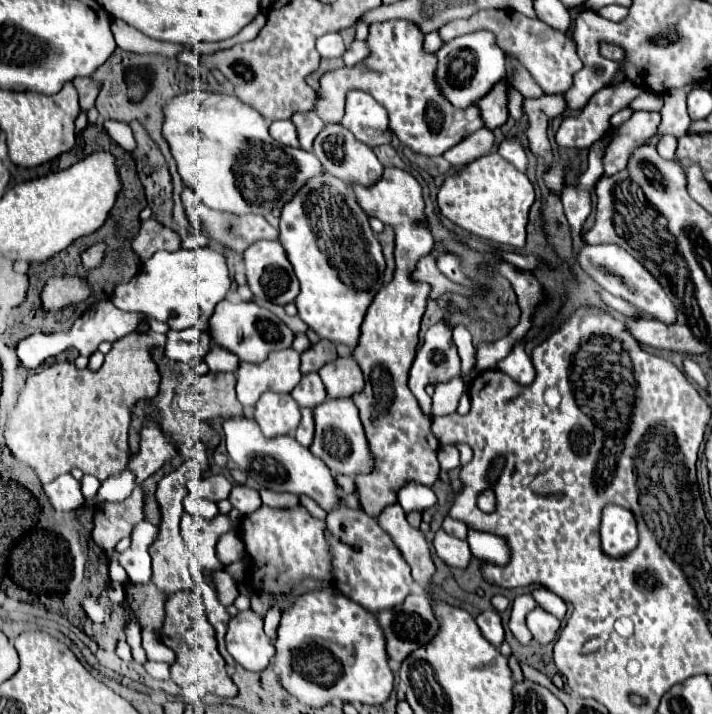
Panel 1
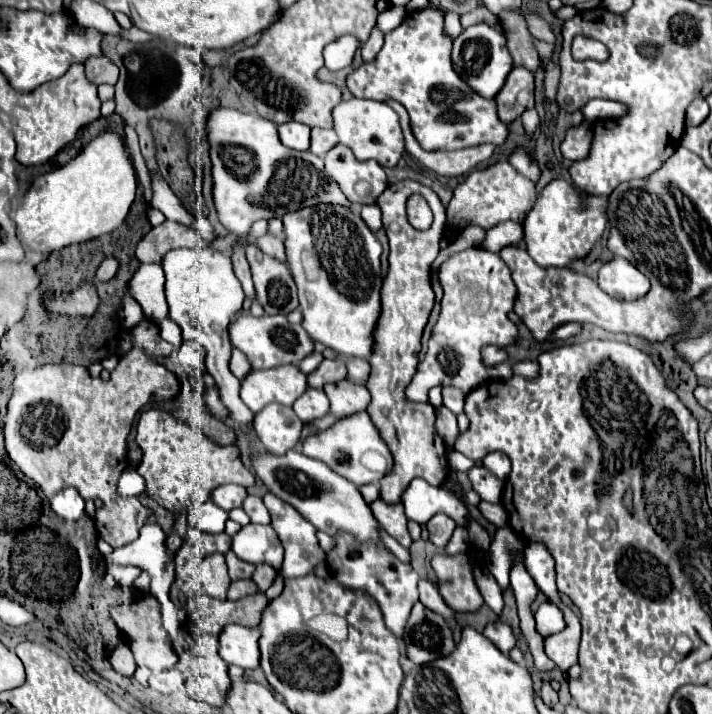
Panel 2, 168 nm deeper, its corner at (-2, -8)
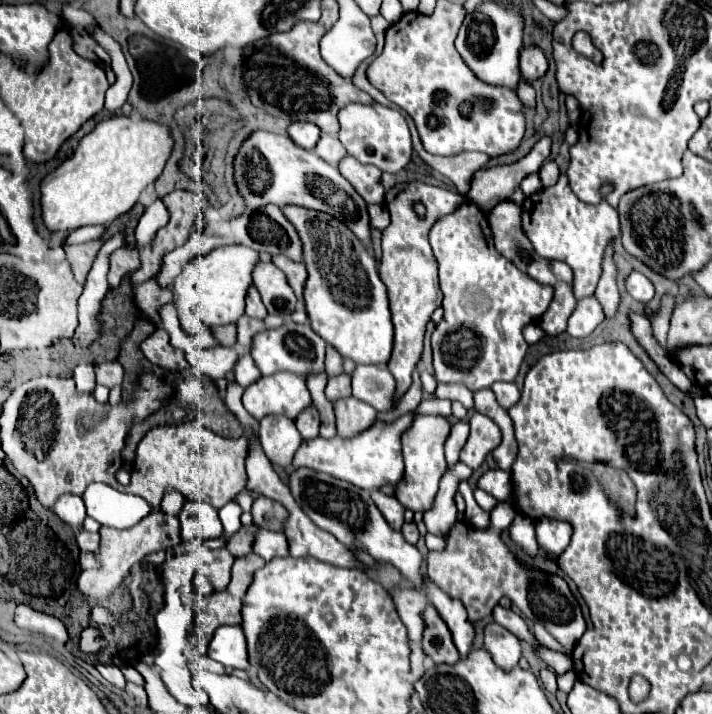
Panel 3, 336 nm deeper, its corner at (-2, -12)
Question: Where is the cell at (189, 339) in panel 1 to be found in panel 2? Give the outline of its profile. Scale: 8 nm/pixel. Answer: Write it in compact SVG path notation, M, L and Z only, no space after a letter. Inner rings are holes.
M186 340L178 350L178 360L180 360L180 364L188 364L202 374L206 372L206 350L198 342Z

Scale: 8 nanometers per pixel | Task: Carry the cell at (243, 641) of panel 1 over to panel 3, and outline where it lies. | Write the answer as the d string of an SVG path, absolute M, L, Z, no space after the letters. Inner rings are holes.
M220 626L214 632L208 656L212 660L224 664L228 670L232 670L232 668L246 670L250 666L250 662L248 662L246 636L244 636L242 628L240 626Z

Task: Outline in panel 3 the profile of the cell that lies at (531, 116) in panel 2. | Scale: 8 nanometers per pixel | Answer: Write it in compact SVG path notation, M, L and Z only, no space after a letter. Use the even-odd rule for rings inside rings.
M520 80L520 82L518 82L518 96L520 96L520 100L522 100L522 104L524 104L526 108L536 108L536 100L534 100L534 88L532 88L532 84Z

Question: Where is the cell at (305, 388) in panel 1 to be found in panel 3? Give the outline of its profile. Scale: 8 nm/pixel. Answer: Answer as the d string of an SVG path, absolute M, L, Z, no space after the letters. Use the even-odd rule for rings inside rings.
M310 404L310 408L306 408L306 412L300 412L296 418L296 428L302 434L304 440L316 438L318 436L318 428L320 428L320 416L318 410L314 408L314 404Z

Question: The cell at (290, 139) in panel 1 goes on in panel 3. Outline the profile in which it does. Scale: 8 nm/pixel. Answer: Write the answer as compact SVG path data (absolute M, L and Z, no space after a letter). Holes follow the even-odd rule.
M294 122L288 128L288 136L292 138L294 144L298 144L300 148L312 150L320 138L320 128L316 124L310 122Z

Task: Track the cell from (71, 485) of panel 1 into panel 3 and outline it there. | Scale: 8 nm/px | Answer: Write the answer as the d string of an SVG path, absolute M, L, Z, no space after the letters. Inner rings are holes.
M74 494L60 496L58 502L54 504L54 512L68 526L82 526L84 518L86 518L86 510L84 510L82 498L80 496L74 496Z

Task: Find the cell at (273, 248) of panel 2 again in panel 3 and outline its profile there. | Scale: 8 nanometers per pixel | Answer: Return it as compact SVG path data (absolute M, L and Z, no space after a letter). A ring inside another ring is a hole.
M272 256L272 262L286 274L288 284L296 292L298 302L302 302L302 288L304 288L304 280L306 280L306 268L304 268L304 264L302 262L294 262L288 256Z

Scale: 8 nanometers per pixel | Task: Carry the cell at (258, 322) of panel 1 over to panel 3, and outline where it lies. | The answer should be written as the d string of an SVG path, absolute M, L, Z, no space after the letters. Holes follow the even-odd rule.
M286 322L274 330L258 332L252 338L252 358L262 376L270 376L280 370L288 370L298 376L306 376L308 372L324 372L324 348L326 342L314 334L308 324L296 322Z

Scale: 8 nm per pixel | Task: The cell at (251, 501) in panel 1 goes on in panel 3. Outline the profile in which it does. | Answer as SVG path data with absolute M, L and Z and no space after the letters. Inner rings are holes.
M258 496L252 504L252 516L254 516L254 524L260 528L268 528L274 532L282 530L282 524L288 516L288 512L284 510L282 504L272 502L266 496Z

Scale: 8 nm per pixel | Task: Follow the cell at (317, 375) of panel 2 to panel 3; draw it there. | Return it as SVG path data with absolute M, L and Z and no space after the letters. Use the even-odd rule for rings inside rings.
M344 372L338 374L338 376L330 376L324 392L326 392L326 398L330 402L344 398L344 396L350 396L350 376L344 374Z

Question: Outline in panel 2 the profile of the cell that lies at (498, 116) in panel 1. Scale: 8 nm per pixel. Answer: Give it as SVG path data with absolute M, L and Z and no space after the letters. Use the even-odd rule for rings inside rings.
M516 66L508 74L504 88L496 96L498 114L502 120L516 120L526 108L534 106L534 72Z

